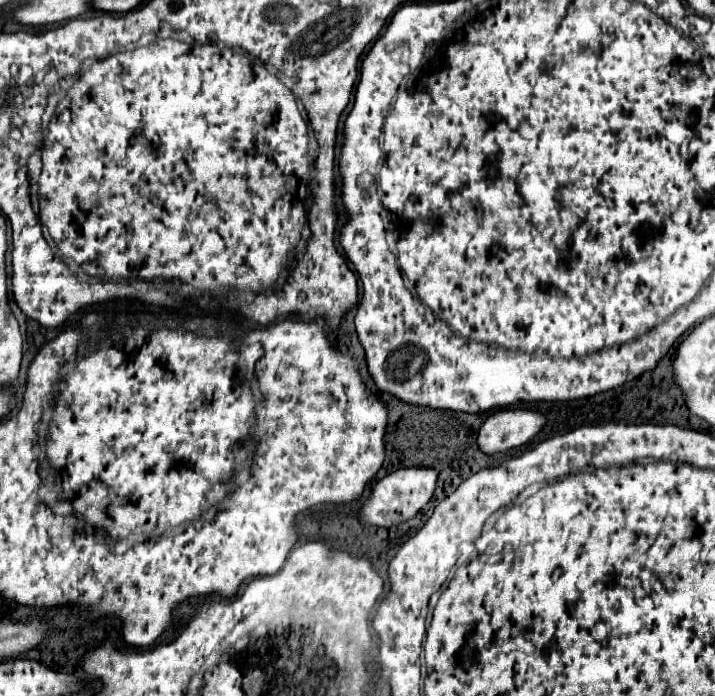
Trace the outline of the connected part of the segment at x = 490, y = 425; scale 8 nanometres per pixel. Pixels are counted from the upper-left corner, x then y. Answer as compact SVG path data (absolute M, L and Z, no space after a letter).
M500 410L484 420L476 444L484 454L498 454L526 444L544 422L546 418L534 410Z

